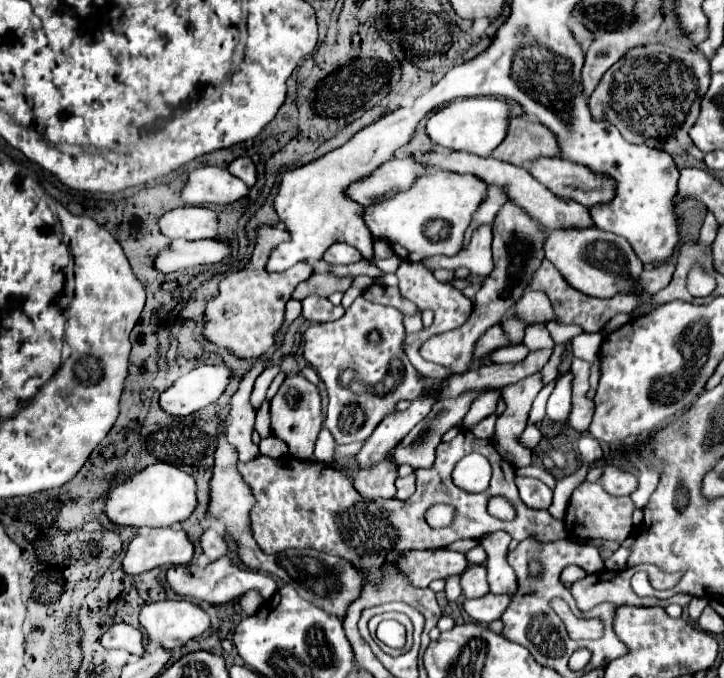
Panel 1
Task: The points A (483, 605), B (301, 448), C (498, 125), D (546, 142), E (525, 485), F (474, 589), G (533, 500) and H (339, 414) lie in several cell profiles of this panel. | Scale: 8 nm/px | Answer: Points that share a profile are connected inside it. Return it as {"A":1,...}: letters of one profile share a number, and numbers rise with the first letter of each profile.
{"A":1,"B":2,"C":3,"D":4,"E":5,"F":6,"G":5,"H":7}

